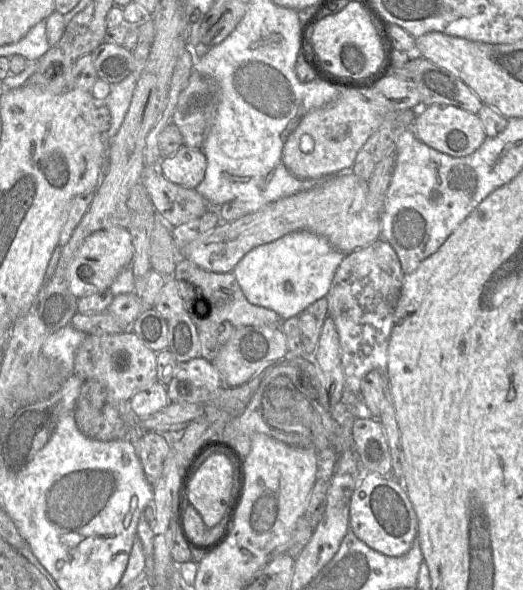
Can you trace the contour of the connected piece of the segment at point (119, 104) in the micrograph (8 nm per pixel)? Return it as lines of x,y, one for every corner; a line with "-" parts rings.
130,73
124,80
117,84
111,84
110,94
103,100
96,100
96,107
106,105
111,114
110,128
106,132
106,143
110,142
118,133
125,116
129,110
134,90
139,76

